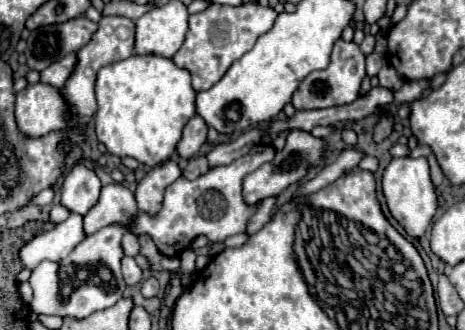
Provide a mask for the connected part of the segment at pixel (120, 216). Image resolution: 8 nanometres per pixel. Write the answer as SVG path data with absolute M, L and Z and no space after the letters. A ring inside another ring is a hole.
M120 183L104 185L100 191L100 199L96 205L84 215L84 231L86 235L92 235L92 231L98 231L100 227L106 227L108 223L124 223L124 227L130 227L132 217L138 213L134 193Z

